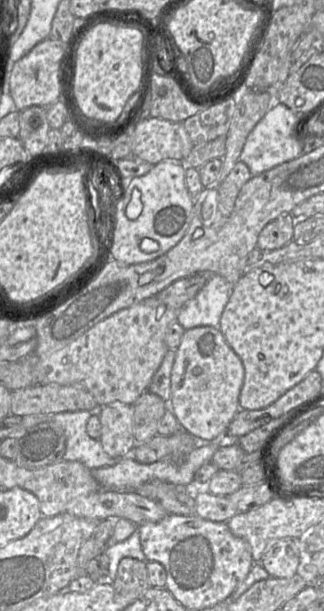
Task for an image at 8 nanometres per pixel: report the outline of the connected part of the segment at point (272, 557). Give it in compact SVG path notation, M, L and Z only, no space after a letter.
M297 538L271 539L266 545L260 564L270 577L293 577L297 573L300 564Z

